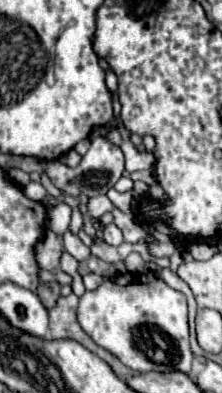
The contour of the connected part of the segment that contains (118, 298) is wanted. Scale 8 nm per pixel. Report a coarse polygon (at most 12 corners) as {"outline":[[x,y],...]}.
{"outline":[[120,274],[80,326],[136,372],[192,370],[182,292]]}

